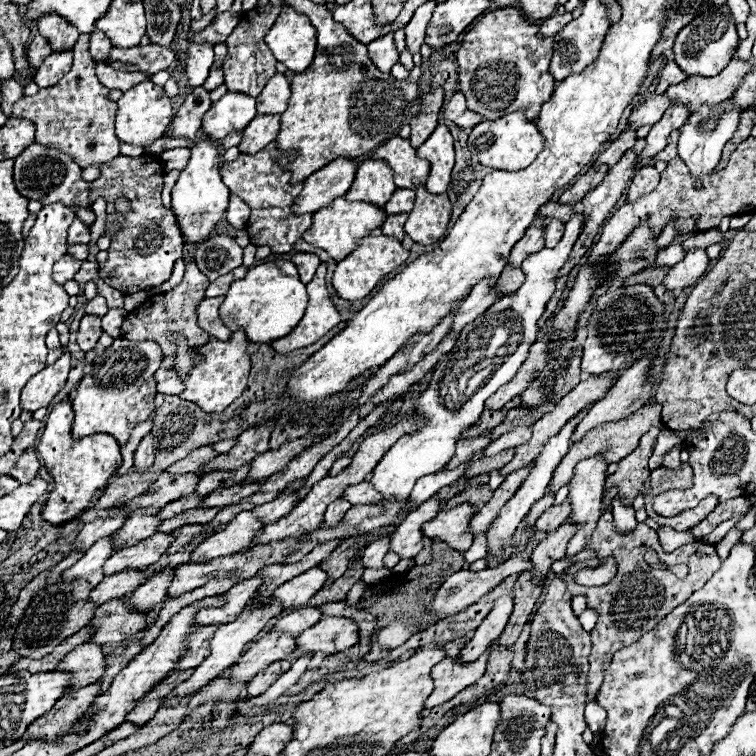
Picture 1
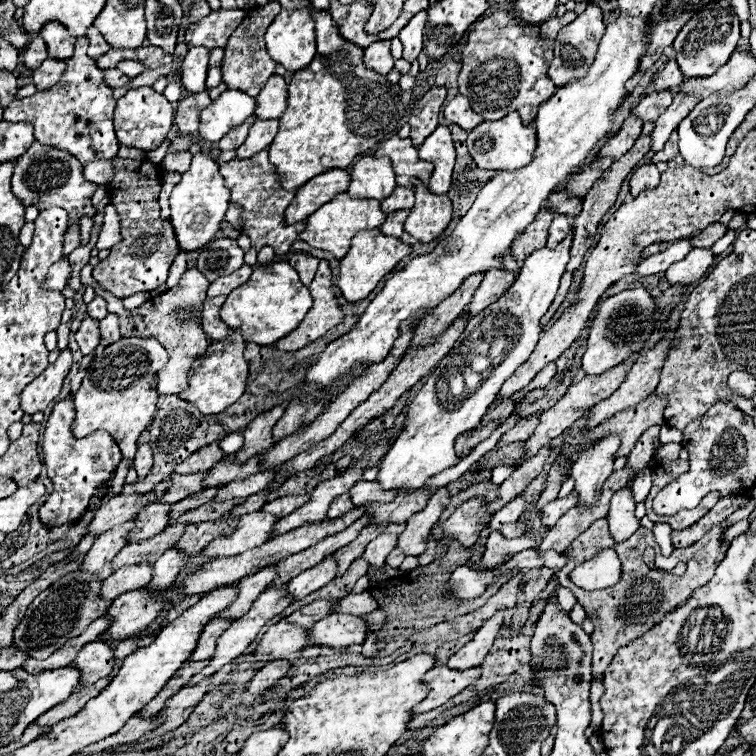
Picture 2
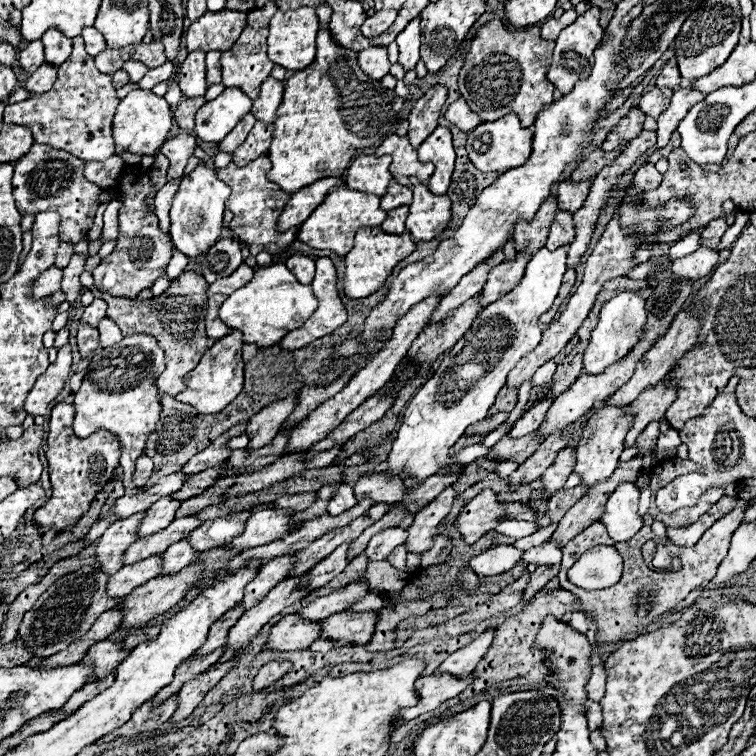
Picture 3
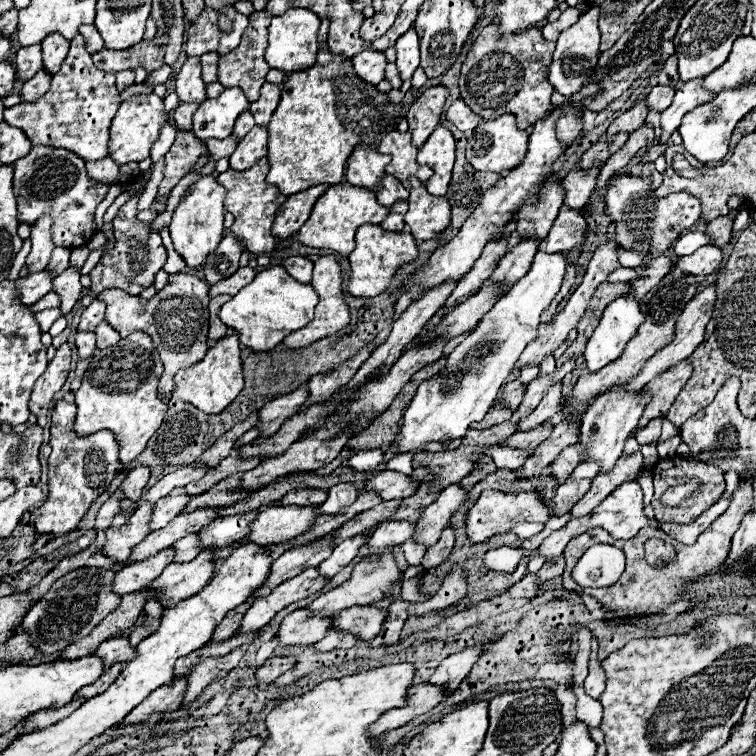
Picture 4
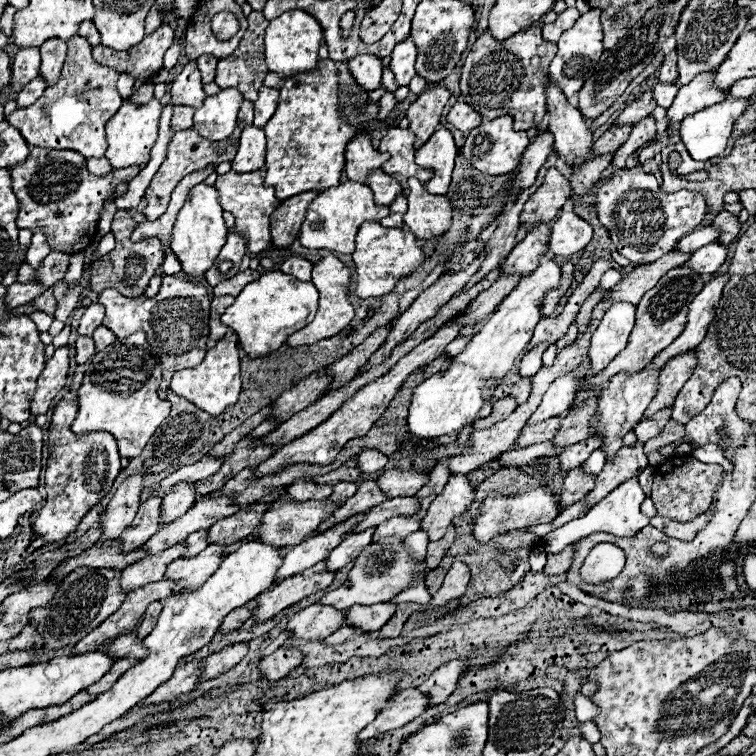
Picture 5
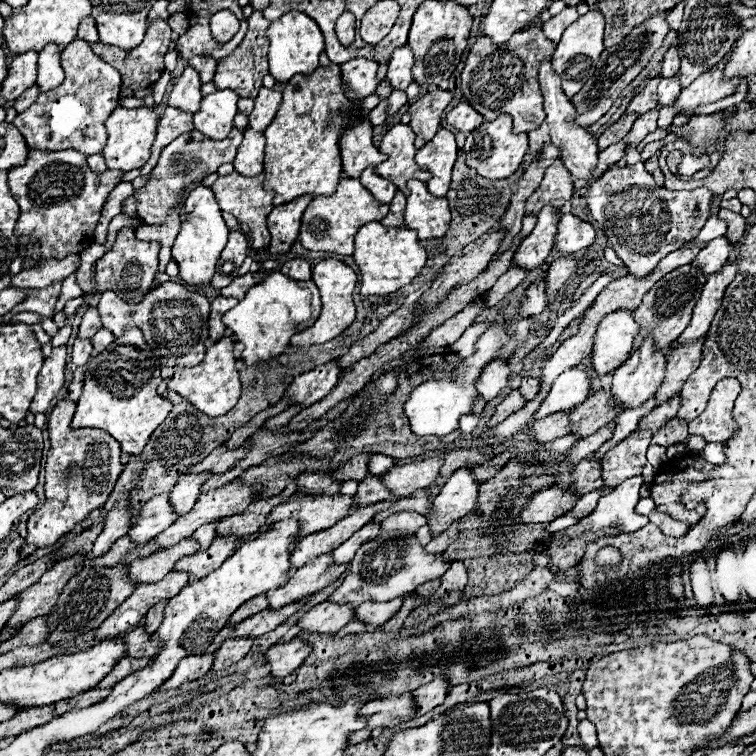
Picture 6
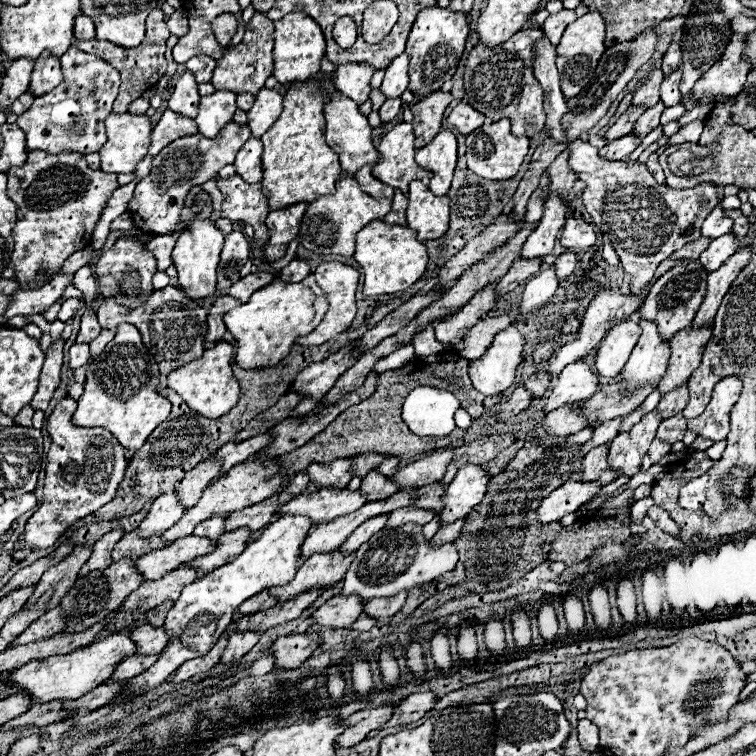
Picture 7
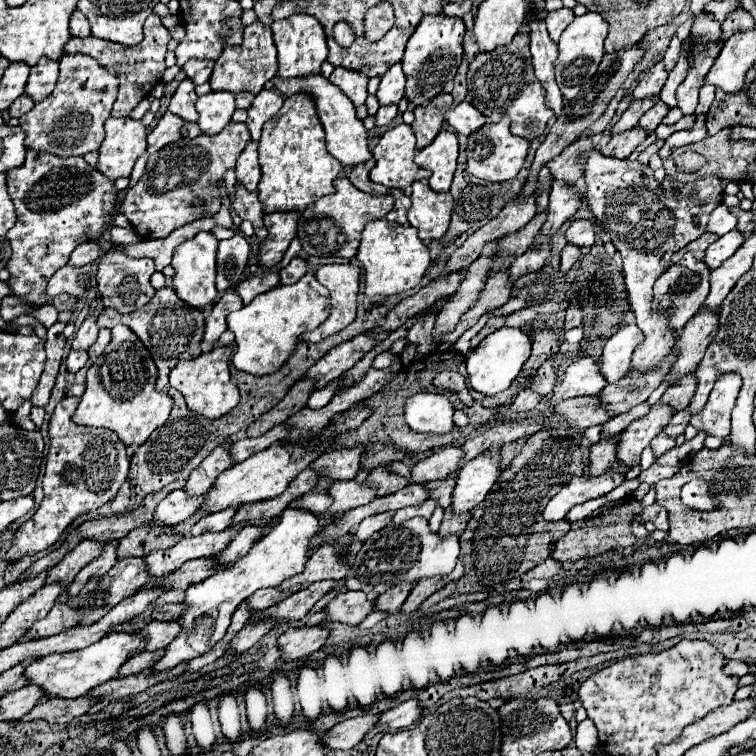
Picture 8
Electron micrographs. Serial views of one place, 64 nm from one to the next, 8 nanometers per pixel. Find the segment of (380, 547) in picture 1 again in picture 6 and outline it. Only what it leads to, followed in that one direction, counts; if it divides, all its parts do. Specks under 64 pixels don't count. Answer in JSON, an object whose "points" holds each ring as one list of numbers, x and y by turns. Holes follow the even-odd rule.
{"points":[[396,512,392,516,388,516,382,526,380,532,390,532,390,530,402,530,402,532,416,532,420,526,426,524,426,516,416,514,416,512]]}

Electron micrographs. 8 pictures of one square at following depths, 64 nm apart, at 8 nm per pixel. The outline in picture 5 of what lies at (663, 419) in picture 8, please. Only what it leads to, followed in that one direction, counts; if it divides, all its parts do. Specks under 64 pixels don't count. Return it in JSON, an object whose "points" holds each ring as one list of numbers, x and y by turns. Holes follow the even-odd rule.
{"points":[[636,442,636,446,632,446,632,448,622,446,622,450,614,456,614,460,606,462,604,470,596,476,594,490,590,490,586,496,588,508,598,504,614,488,618,488,618,484,622,484,630,478,636,478,648,466,648,460,644,456,642,448,644,448,644,444,640,444,640,442]]}

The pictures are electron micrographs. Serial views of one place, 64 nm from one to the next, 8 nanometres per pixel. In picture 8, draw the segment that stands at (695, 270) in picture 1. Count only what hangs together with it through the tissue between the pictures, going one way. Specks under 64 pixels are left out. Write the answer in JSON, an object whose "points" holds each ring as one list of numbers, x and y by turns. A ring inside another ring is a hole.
{"points":[[732,230,732,232,720,236,714,244,710,244,710,248,708,248,706,254,704,254,706,266,708,266,710,270,718,268,724,260,728,260,728,258,742,246,742,242,744,242,744,236,742,236,742,232,738,232,738,230]]}

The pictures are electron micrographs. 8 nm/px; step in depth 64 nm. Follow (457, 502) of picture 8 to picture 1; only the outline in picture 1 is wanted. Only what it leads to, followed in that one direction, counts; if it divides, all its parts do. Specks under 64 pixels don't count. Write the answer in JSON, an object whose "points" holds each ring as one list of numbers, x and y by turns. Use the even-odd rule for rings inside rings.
{"points":[[438,496,426,500,420,508,412,510,392,532,390,536,390,552,398,554,400,558,414,558,422,550,422,524,432,520,434,512,442,508]]}

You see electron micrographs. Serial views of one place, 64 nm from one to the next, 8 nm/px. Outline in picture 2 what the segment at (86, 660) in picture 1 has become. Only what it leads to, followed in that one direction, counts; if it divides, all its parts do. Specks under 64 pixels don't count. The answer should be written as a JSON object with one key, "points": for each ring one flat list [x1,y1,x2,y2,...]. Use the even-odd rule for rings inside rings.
{"points":[[104,642,84,644,84,648,70,662,70,668,80,670,80,682,78,684,82,684,82,686,94,684,94,682,98,682,100,678,104,678,112,672,114,648,106,646]]}

